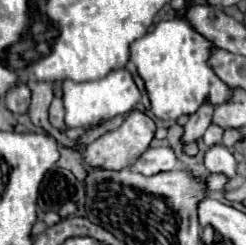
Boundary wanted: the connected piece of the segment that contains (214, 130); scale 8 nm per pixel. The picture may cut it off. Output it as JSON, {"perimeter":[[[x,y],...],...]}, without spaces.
{"perimeter":[[[210,124],[210,126],[208,126],[208,130],[204,132],[204,138],[202,138],[202,140],[204,140],[204,144],[206,144],[206,146],[214,146],[214,144],[218,144],[218,142],[222,140],[222,132],[224,132],[224,130],[222,130],[220,126]]]}

